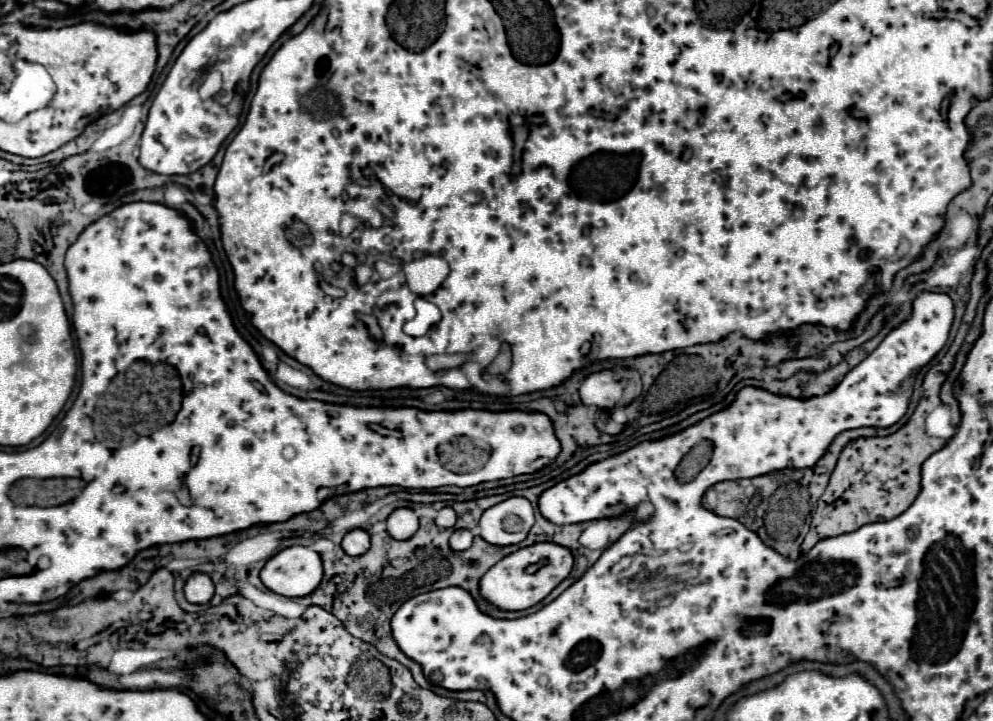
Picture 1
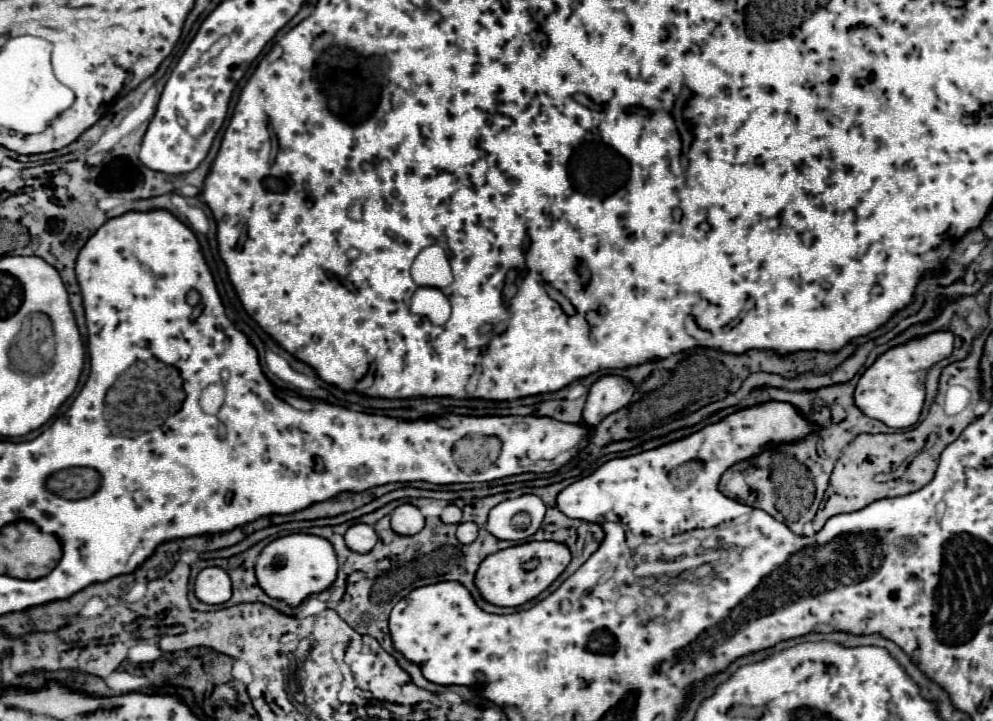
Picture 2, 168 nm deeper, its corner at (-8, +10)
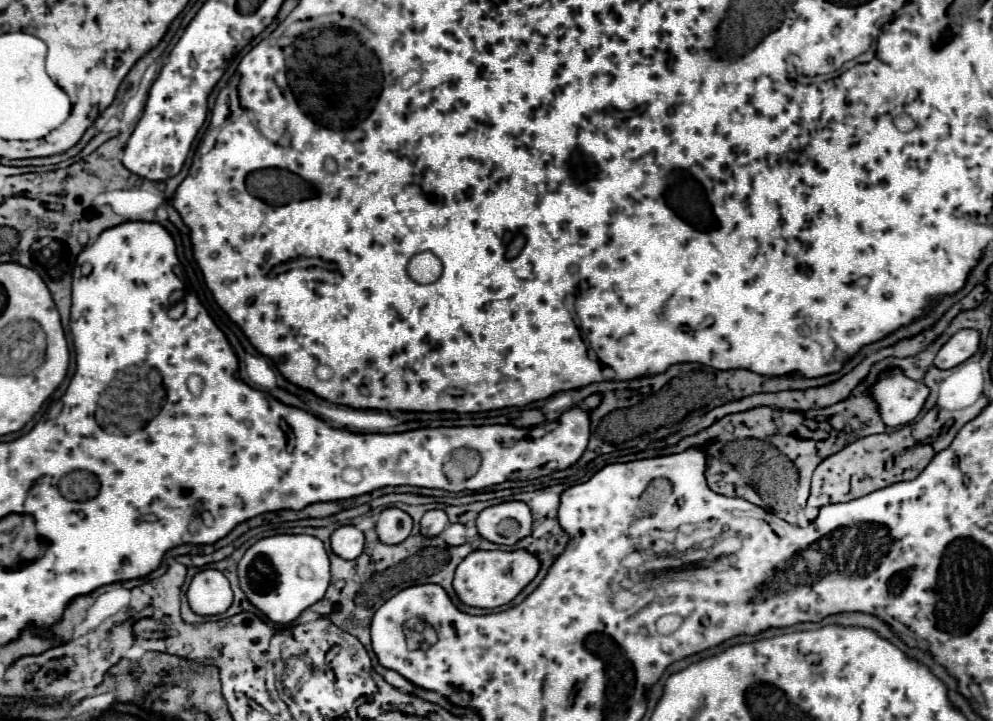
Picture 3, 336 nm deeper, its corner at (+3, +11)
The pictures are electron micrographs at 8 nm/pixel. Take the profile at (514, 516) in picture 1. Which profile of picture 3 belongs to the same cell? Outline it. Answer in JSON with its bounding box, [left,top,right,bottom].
[476,502,532,546]

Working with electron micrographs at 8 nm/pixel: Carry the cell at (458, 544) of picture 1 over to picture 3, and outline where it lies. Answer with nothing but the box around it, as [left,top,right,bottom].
[440,524,466,546]

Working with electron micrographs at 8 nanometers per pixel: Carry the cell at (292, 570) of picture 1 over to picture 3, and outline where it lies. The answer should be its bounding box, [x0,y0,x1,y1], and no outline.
[238,534,330,624]

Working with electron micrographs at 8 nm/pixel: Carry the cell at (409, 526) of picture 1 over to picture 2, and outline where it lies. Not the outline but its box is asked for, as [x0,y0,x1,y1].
[391,505,425,535]

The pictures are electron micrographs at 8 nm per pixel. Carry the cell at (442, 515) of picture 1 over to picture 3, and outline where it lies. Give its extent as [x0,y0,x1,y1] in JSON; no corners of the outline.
[420,510,448,536]

